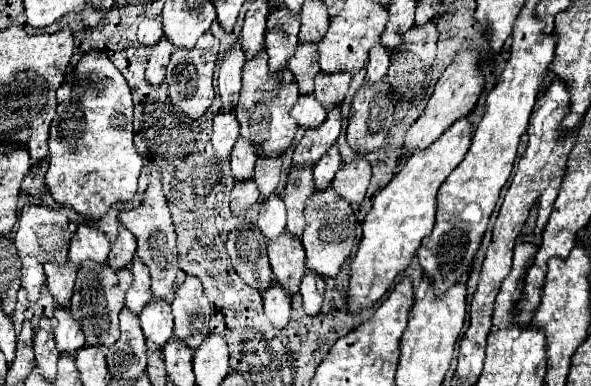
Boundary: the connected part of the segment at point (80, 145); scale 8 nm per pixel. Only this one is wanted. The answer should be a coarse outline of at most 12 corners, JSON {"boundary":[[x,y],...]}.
{"boundary":[[85,54],[57,92],[45,186],[97,222],[143,158],[123,74]]}

